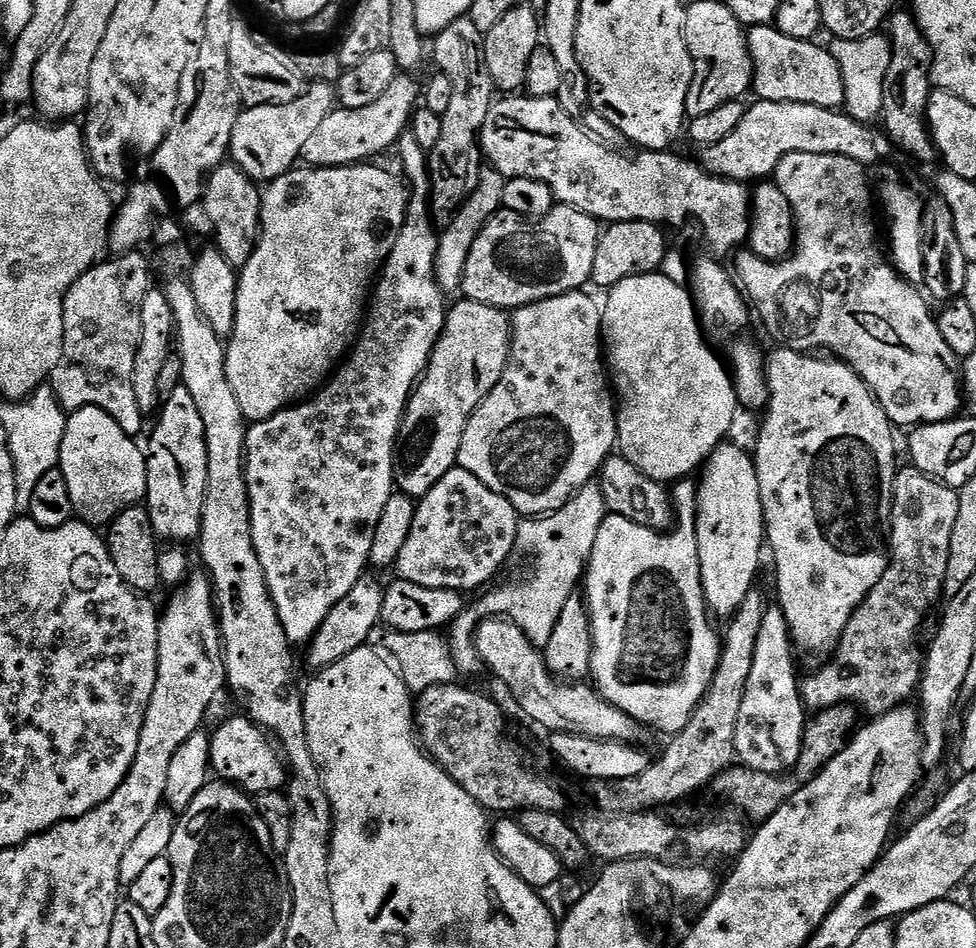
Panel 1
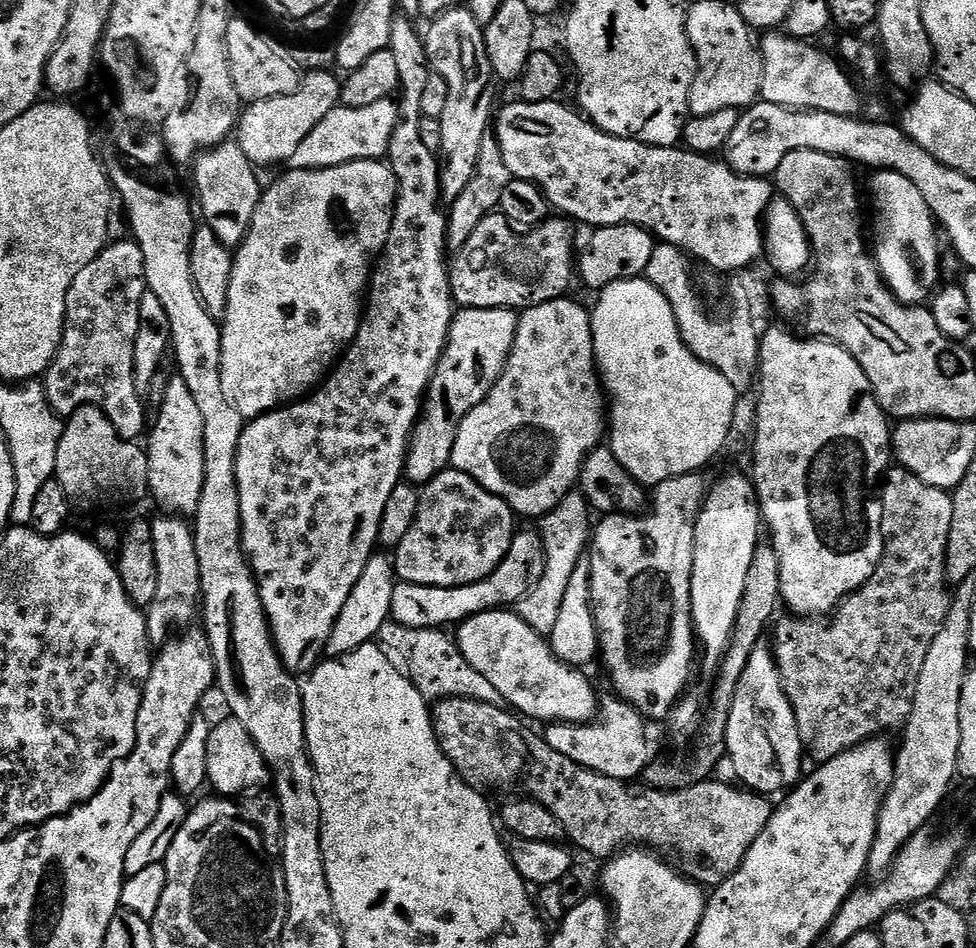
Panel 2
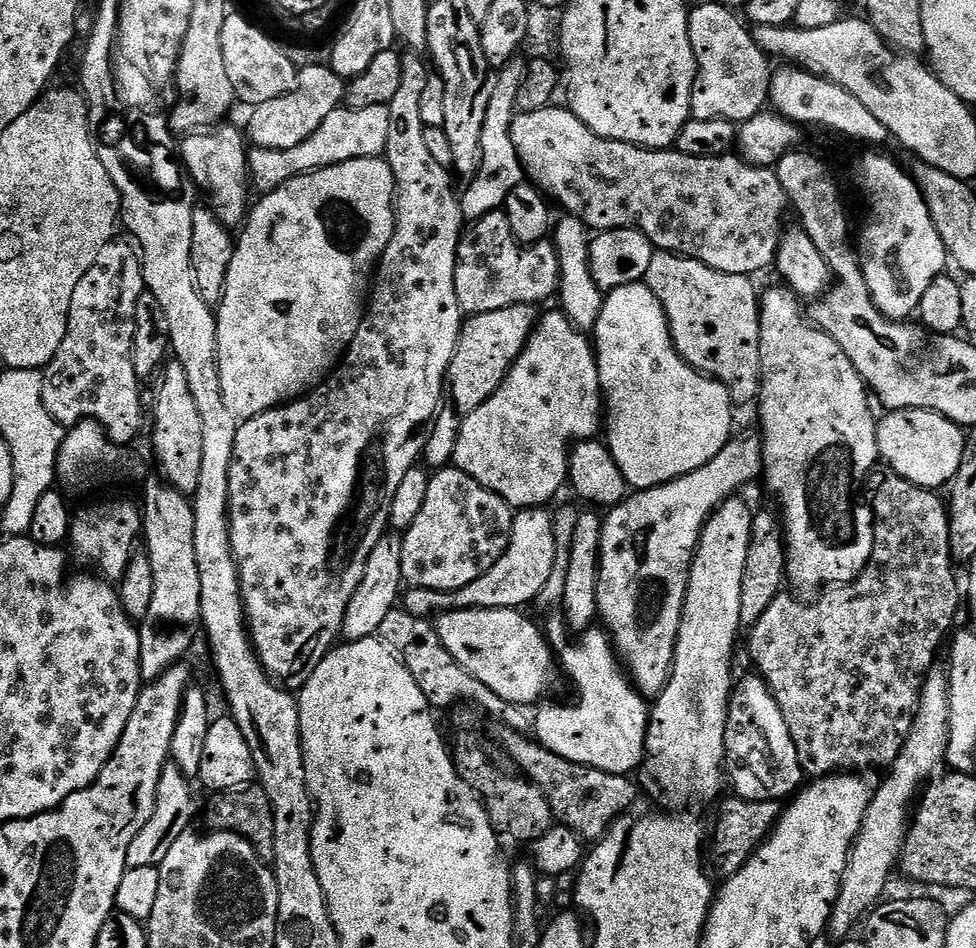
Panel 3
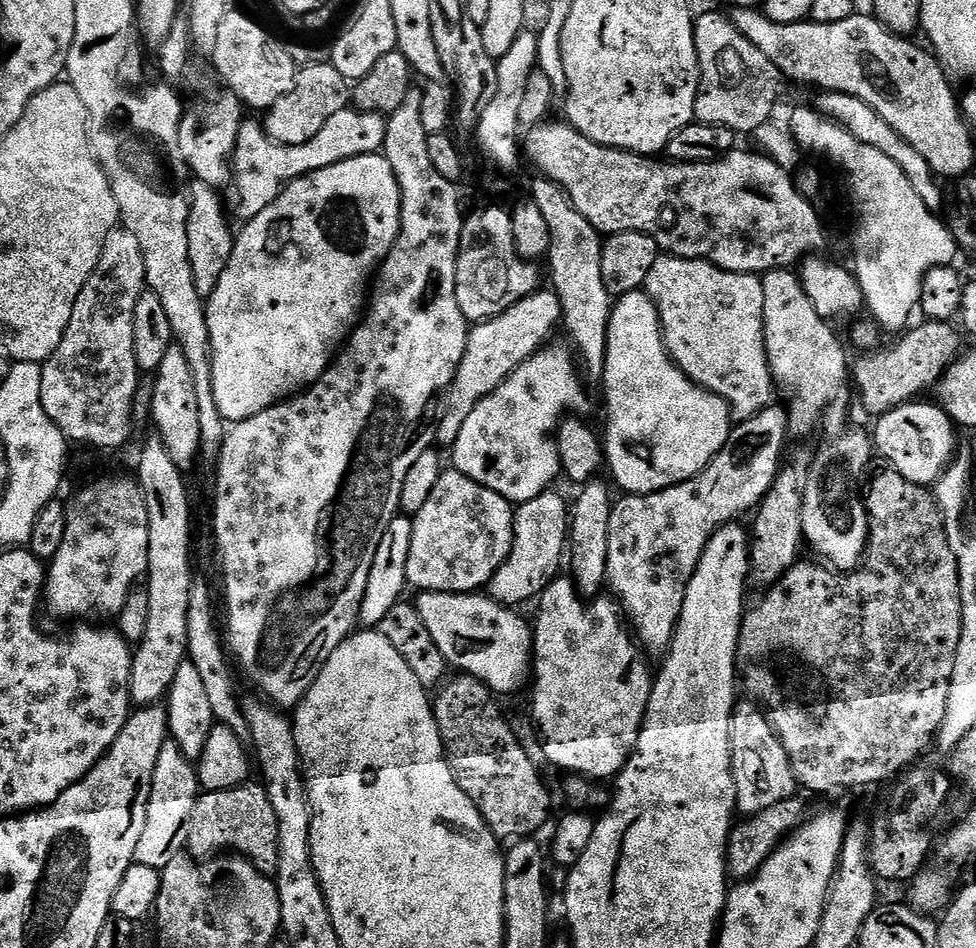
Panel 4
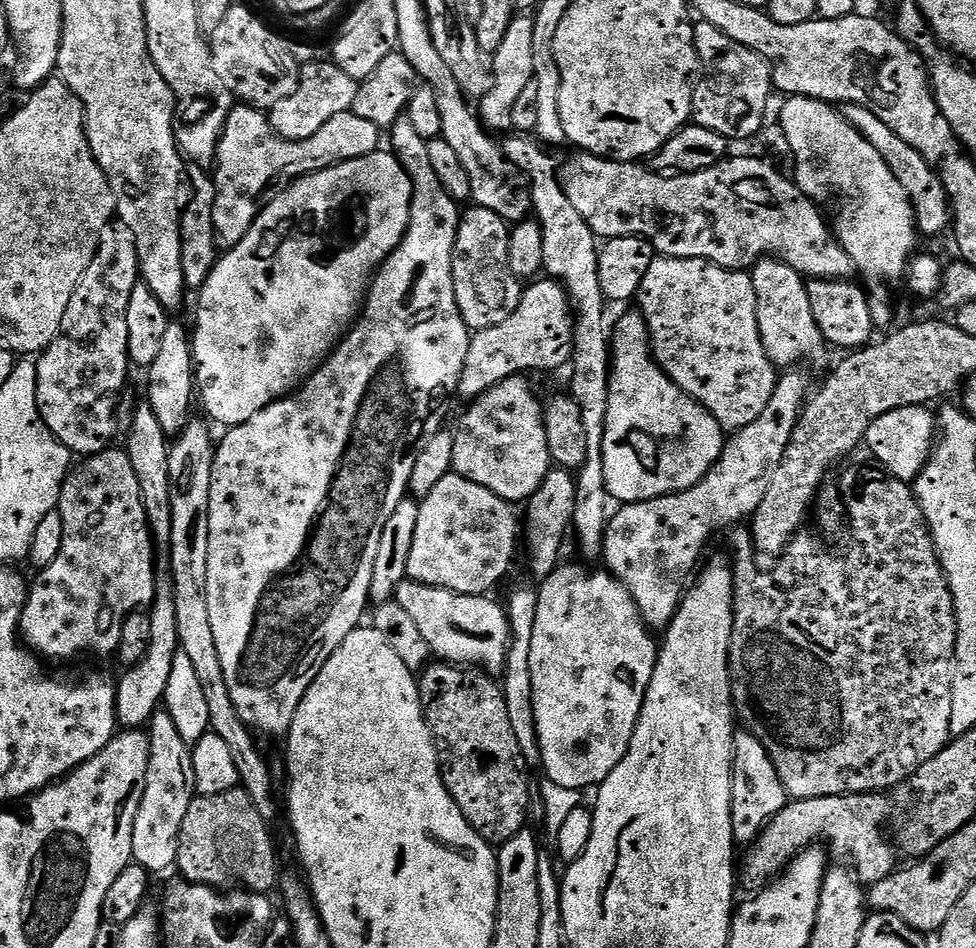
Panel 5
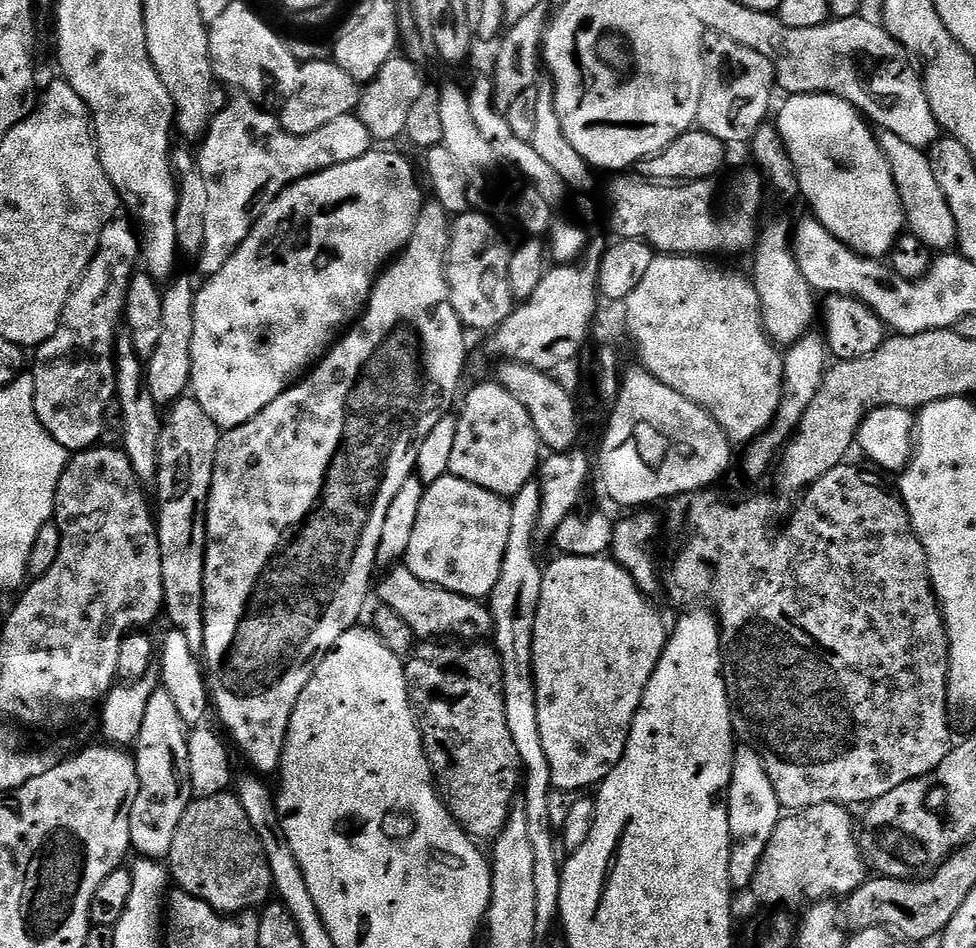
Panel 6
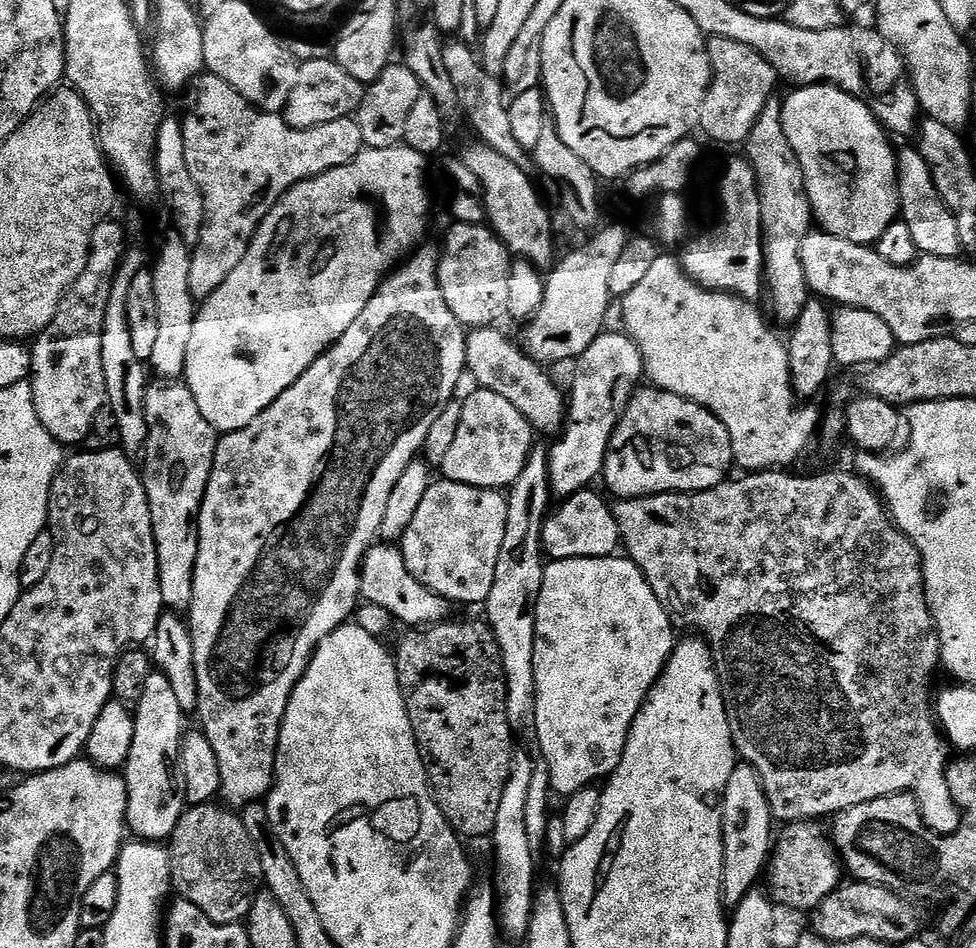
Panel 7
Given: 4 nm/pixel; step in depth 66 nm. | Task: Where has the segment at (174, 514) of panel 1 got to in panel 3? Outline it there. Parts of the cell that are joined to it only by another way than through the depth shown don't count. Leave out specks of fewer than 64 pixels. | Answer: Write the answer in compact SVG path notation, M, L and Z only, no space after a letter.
M172 362L163 372L164 381L156 396L156 429L152 432L156 460L160 463L159 475L179 492L194 494L198 490L198 476L202 474L202 418L198 415L194 394L190 394L186 370Z

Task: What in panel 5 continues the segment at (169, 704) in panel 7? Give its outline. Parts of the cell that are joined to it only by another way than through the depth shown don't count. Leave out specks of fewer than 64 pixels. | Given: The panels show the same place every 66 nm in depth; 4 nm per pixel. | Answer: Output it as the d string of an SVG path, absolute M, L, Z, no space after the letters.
M166 710L157 711L147 729L150 742L150 762L146 774L146 794L142 794L142 806L138 818L134 818L134 842L132 859L142 865L149 874L164 872L176 863L180 849L180 831L182 818L190 810L190 802L197 795L194 782L194 762L192 749L178 734L174 718Z

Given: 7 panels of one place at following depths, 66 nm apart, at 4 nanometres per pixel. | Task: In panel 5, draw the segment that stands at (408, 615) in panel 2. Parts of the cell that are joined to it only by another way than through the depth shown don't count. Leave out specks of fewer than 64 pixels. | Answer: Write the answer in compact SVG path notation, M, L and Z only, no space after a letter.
M553 467L546 474L542 486L526 502L528 508L528 568L537 581L544 580L555 568L560 567L564 539L569 539L574 518L575 475L567 468Z

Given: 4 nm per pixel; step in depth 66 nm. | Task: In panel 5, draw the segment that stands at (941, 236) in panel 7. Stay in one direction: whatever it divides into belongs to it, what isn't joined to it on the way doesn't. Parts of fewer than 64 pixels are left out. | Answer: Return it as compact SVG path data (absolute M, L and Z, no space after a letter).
M844 104L842 111L848 123L854 126L854 130L858 130L862 134L862 138L866 138L866 142L870 142L870 146L874 146L874 150L878 150L878 154L882 154L882 158L886 162L886 166L890 166L894 178L898 178L898 182L902 182L902 190L906 190L912 208L916 211L916 224L919 231L923 235L925 232L928 236L936 236L939 232L944 231L947 233L953 223L953 213L937 169L929 164L926 158L922 158L922 154L918 154L918 150L914 150L914 146L902 142L902 138L898 138L898 134L894 134L894 130L890 130L890 126L886 126L886 122L882 122L882 118L878 118L878 114L866 110L866 106Z

